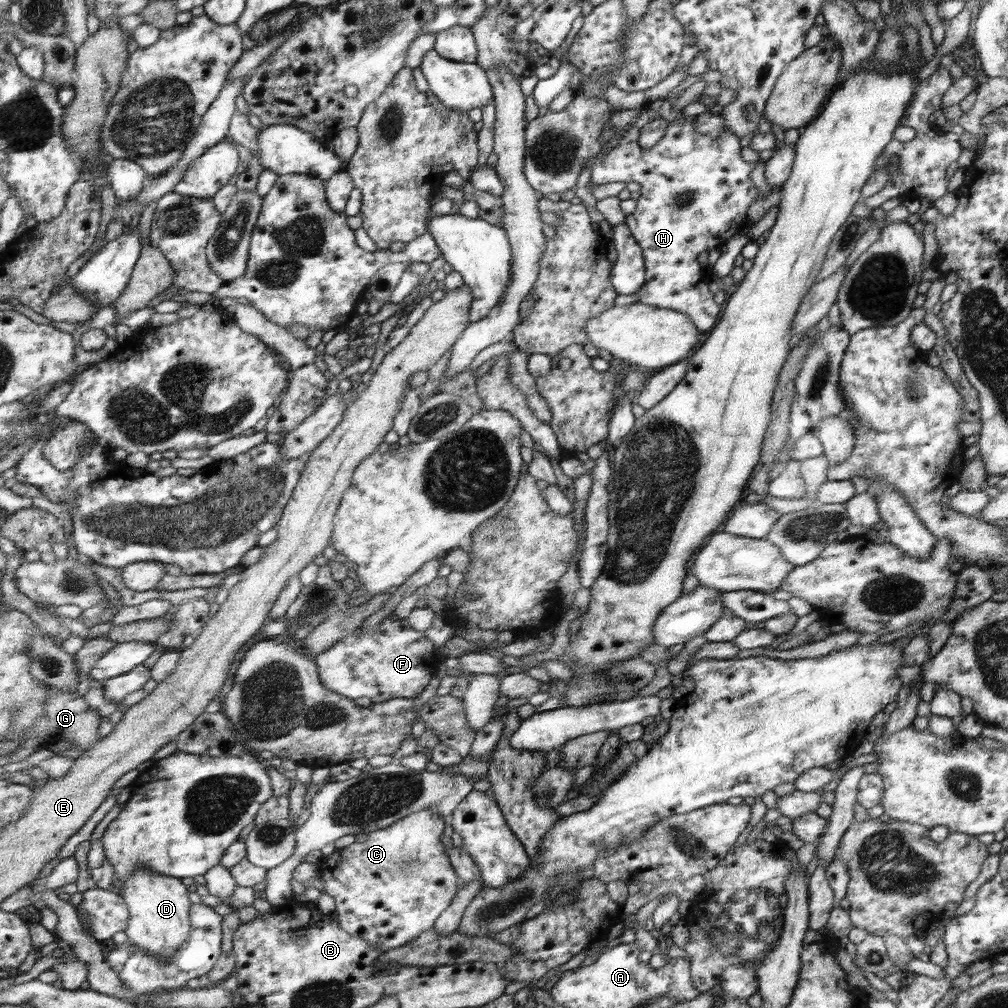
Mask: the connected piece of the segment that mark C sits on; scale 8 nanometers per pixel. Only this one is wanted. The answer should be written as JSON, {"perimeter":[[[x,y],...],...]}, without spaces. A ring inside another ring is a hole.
{"perimeter":[[[422,809],[387,828],[360,833],[351,846],[336,849],[331,855],[323,857],[318,864],[319,877],[324,880],[323,892],[335,900],[334,915],[338,917],[340,927],[352,935],[368,939],[370,945],[386,952],[415,940],[424,930],[435,926],[436,920],[455,900],[458,892],[458,876],[442,843],[444,830],[446,824],[438,811]]]}

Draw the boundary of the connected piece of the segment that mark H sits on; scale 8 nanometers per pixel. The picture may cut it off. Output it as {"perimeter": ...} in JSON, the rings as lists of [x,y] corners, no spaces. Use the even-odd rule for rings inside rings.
{"perimeter":[[[665,100],[658,111],[651,109],[649,106],[636,108],[636,109],[624,109],[619,112],[615,112],[612,114],[610,118],[610,122],[608,122],[607,126],[604,126],[604,133],[600,136],[600,143],[602,143],[602,147],[612,138],[614,137],[619,130],[624,129],[624,132],[621,133],[621,140],[619,143],[613,147],[609,152],[606,152],[605,155],[600,155],[594,158],[588,158],[584,167],[591,169],[591,185],[601,185],[604,183],[611,182],[638,182],[642,187],[640,192],[640,198],[638,198],[638,206],[633,214],[627,216],[625,224],[627,228],[631,231],[632,237],[637,241],[639,246],[642,248],[644,254],[644,265],[647,271],[647,282],[644,284],[643,288],[639,290],[638,293],[634,294],[638,297],[638,301],[640,303],[648,303],[650,306],[655,307],[664,307],[670,310],[678,310],[680,312],[684,312],[684,314],[688,315],[688,318],[692,318],[692,322],[696,324],[696,328],[698,330],[702,330],[702,332],[706,330],[710,330],[710,328],[714,328],[716,323],[718,322],[718,318],[720,318],[720,312],[722,312],[722,308],[720,308],[720,304],[716,304],[714,300],[712,300],[712,292],[706,288],[706,286],[702,286],[704,282],[700,282],[702,280],[702,266],[698,264],[698,254],[702,254],[702,252],[712,251],[712,248],[718,249],[722,247],[724,242],[727,242],[740,228],[742,228],[742,224],[744,224],[744,218],[746,218],[746,210],[748,210],[748,206],[754,202],[754,200],[758,200],[758,188],[754,185],[751,178],[751,171],[753,168],[759,165],[759,163],[763,163],[765,165],[764,160],[758,160],[758,162],[744,162],[742,160],[742,156],[740,156],[740,142],[738,142],[738,136],[736,134],[732,134],[730,130],[723,129],[721,132],[717,134],[698,134],[696,130],[694,130],[694,117],[696,116],[684,116],[682,110],[673,111],[674,101],[676,100]],[[658,118],[664,118],[664,120],[668,120],[668,127],[666,128],[666,133],[662,136],[662,139],[656,143],[656,145],[651,148],[644,149],[642,146],[638,144],[638,138],[640,138],[640,130],[646,126],[646,123],[652,122],[652,120],[656,120]]]}

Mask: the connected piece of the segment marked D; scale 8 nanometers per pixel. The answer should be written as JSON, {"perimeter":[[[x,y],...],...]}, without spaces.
{"perimeter":[[[138,867],[124,881],[123,886],[121,897],[126,901],[129,910],[128,928],[124,930],[128,940],[144,949],[146,953],[170,962],[172,955],[188,940],[194,928],[186,886],[178,878],[154,873],[144,867]]]}

